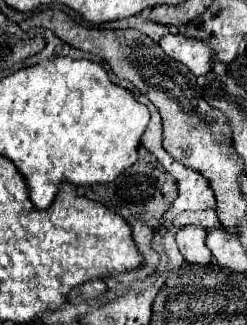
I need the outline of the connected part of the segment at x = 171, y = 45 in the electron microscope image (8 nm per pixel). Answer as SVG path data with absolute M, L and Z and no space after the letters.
M167 34L165 38L161 38L159 46L165 50L167 56L171 56L173 60L185 64L191 74L201 76L207 74L213 66L213 50L209 46L205 46L203 42L199 42L197 38L187 38L183 34Z

